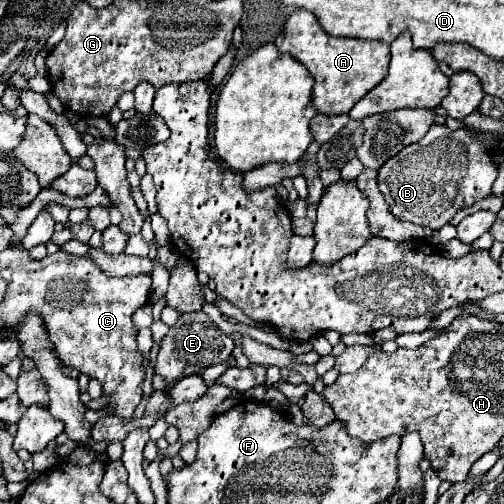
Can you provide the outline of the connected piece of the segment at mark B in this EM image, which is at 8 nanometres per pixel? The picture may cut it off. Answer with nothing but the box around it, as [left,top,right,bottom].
[377,125,497,229]

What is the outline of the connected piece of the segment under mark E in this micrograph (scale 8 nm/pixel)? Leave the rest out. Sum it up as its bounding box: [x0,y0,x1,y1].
[155,311,231,387]

